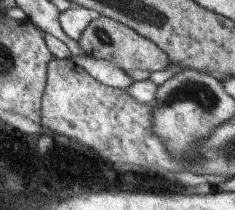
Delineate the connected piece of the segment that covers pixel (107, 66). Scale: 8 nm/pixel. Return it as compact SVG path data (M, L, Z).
M72 55L69 59L73 59L74 63L77 63L78 67L82 68L82 71L85 71L93 80L100 82L106 87L125 91L134 81L128 72L117 68L114 64L106 60L89 56L83 56L81 58Z

